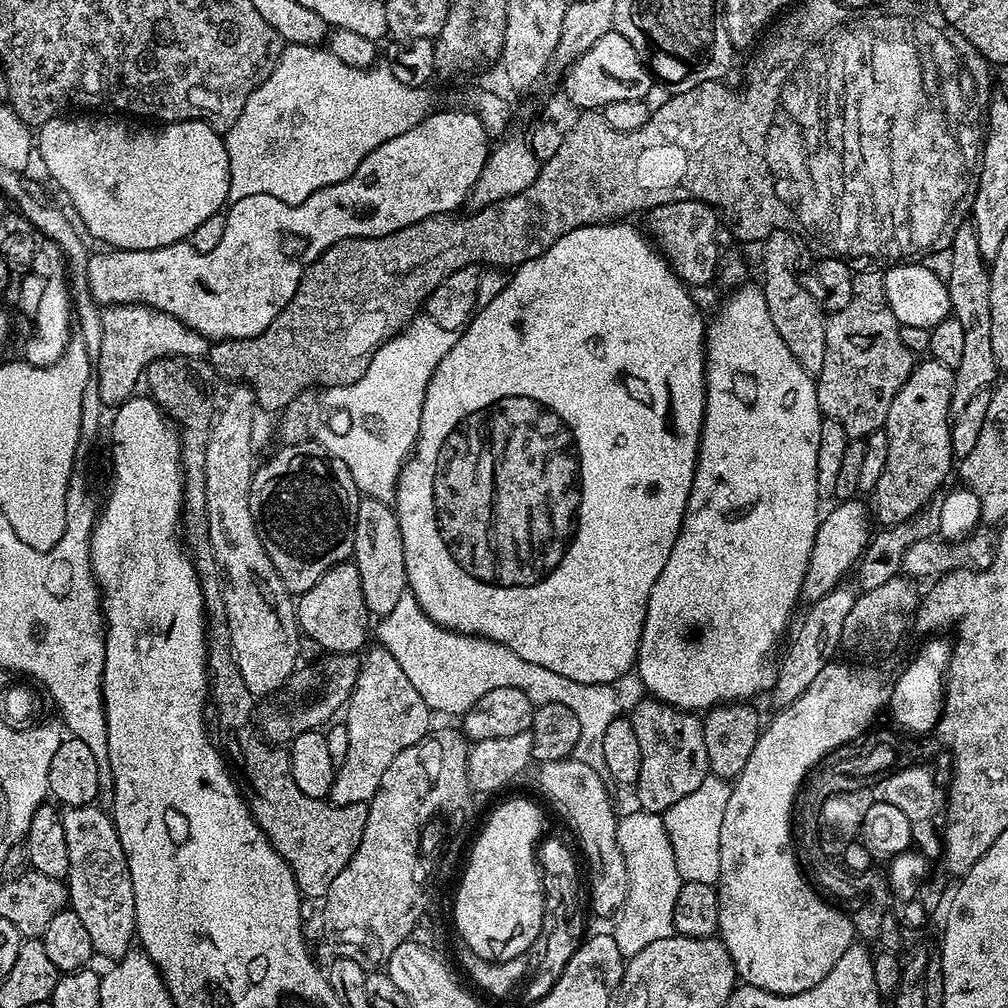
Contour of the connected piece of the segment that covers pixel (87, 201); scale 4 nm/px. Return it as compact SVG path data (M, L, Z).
M61 114L50 118L50 122L39 125L38 128L38 160L44 163L46 171L52 175L52 180L58 187L64 188L68 195L68 200L72 203L74 211L80 215L79 223L84 223L83 231L93 236L96 240L101 240L101 245L112 250L125 248L126 250L154 250L162 246L179 244L187 241L200 226L211 216L217 215L229 203L228 191L230 190L230 158L226 154L224 136L211 128L206 122L201 120L178 120L165 123L163 126L152 126L156 128L143 128L143 123L133 122L128 118L121 118L116 114L104 114L99 120L96 114Z

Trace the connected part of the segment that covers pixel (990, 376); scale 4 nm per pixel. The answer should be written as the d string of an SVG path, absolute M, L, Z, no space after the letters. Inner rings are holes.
M971 226L960 228L952 236L952 261L948 264L948 274L946 273L946 283L949 290L949 302L951 315L958 318L958 323L964 331L964 352L962 362L954 370L954 390L950 394L950 410L952 416L962 414L962 409L966 407L974 398L974 394L988 392L997 383L998 369L994 358L994 345L990 343L990 282L988 281L988 264L984 260L982 253L978 250L978 238L975 230Z

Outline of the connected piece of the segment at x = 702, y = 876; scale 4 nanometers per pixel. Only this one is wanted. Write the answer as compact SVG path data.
M709 773L693 794L662 814L667 834L673 846L676 867L683 881L703 882L715 885L721 872L721 828L722 817L732 793L731 783Z

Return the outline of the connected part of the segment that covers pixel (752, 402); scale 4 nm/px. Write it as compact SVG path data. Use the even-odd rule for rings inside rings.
M752 282L737 287L736 293L720 308L716 317L711 317L706 328L704 341L704 421L700 435L700 449L696 459L696 473L690 490L688 505L682 518L682 526L678 538L674 542L674 550L670 550L670 558L666 558L666 570L658 574L658 582L654 582L654 590L650 590L650 602L646 606L646 622L640 639L640 649L636 655L635 675L640 675L649 697L655 698L686 712L699 713L716 707L717 704L729 702L748 702L759 692L767 693L770 682L775 681L777 665L768 661L772 647L780 640L780 635L788 628L788 619L792 616L796 604L800 600L802 582L806 578L806 566L810 566L810 552L814 550L816 526L822 516L822 501L818 494L818 434L822 413L818 406L816 382L802 366L798 366L798 358L790 354L786 342L782 342L782 334L774 327L770 318L770 310L766 306L766 298L759 287Z

